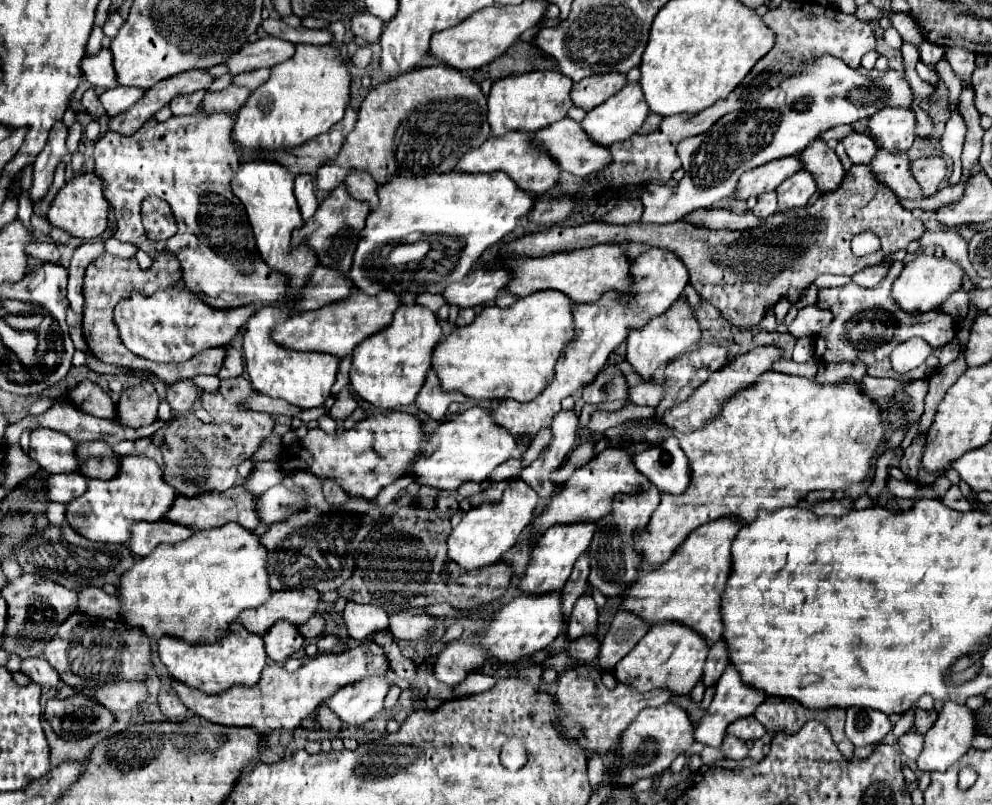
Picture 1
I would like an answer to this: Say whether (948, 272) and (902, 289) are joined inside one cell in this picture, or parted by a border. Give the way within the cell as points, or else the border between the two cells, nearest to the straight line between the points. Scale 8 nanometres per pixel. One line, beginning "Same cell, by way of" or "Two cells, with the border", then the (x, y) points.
Same cell, by way of (926, 289)

